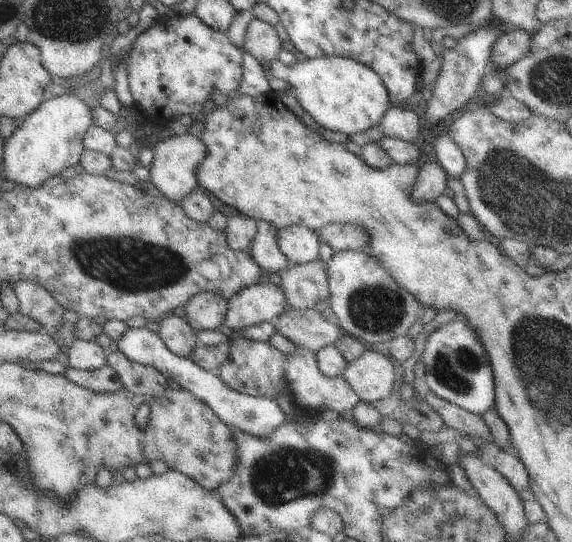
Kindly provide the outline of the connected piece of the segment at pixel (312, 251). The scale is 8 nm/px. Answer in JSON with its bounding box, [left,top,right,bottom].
[277,225,320,265]

